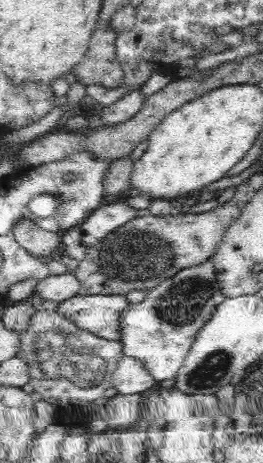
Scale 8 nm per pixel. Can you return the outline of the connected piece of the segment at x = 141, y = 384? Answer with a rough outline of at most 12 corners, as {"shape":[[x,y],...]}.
{"shape":[[128,355],[112,382],[121,395],[161,385],[144,363]]}

